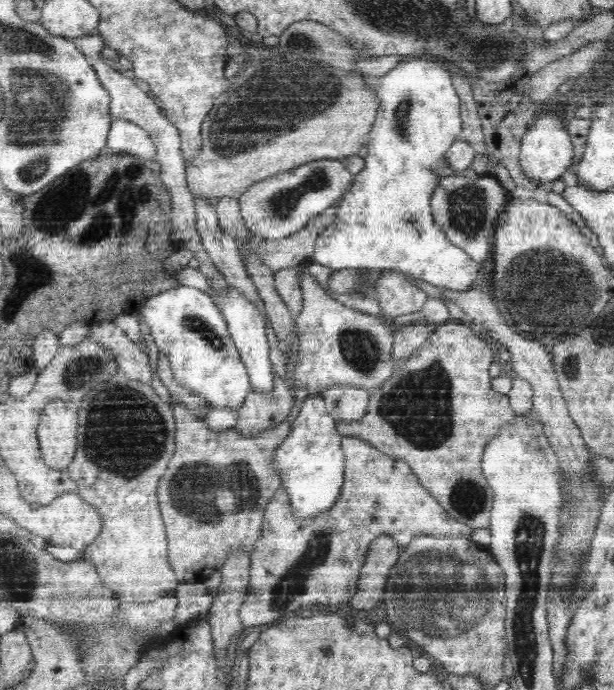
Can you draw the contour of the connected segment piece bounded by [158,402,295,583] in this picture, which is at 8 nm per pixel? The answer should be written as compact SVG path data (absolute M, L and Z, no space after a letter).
M170 404L176 420L176 451L160 479L158 492L160 511L166 526L164 529L168 532L169 567L180 583L203 583L212 573L220 572L225 557L234 545L242 545L251 554L253 545L261 535L266 506L280 487L280 473L276 471L272 458L294 431L295 421L286 420L254 437L240 435L235 427L224 432L212 432L206 421L192 415L184 404Z

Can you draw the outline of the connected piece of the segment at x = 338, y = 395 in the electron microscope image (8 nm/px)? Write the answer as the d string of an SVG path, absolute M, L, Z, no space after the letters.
M334 385L322 397L335 421L358 421L365 416L372 394L346 385Z

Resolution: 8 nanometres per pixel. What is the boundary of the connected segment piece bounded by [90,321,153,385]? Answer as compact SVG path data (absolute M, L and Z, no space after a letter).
M115 321L94 324L90 333L92 340L114 355L120 372L129 380L152 384L153 370L148 361L148 354L144 353L131 338L128 338Z

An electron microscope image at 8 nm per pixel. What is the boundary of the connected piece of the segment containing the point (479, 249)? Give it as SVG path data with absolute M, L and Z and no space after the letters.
M491 173L478 178L464 178L452 175L441 178L433 189L429 200L431 211L438 227L446 233L447 239L466 251L475 261L484 262L493 246L497 218L506 202L506 190Z

